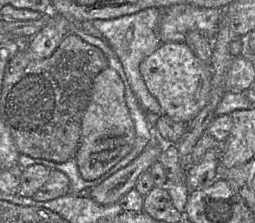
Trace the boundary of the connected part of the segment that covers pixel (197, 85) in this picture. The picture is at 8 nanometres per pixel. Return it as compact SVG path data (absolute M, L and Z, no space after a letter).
M162 42L155 52L140 63L139 70L149 92L159 102L162 114L176 122L189 123L209 99L212 79L210 65L196 57L185 42Z

